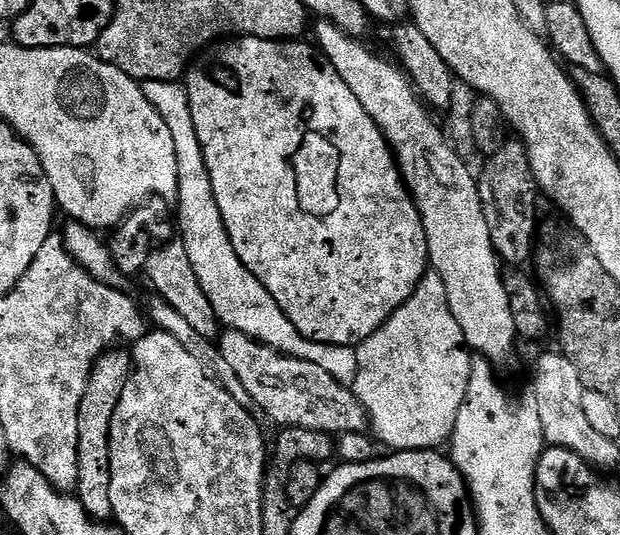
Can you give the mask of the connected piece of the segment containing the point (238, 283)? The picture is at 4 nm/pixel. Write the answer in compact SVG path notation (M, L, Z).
M144 81L141 86L148 103L160 111L160 119L164 119L168 131L172 131L178 168L176 228L184 243L184 251L188 251L192 271L196 271L196 279L200 279L200 287L204 287L204 295L208 295L208 303L212 303L219 322L226 329L240 331L261 345L272 347L289 357L316 363L316 367L328 371L328 375L332 375L332 379L341 385L353 386L358 370L357 352L349 345L325 345L300 335L300 331L292 327L288 315L280 311L276 299L268 295L260 279L256 279L256 275L252 275L252 271L240 263L240 255L236 255L232 239L228 239L228 231L212 191L212 179L204 163L200 139L196 139L196 125L192 123L192 107L185 88L178 81Z

